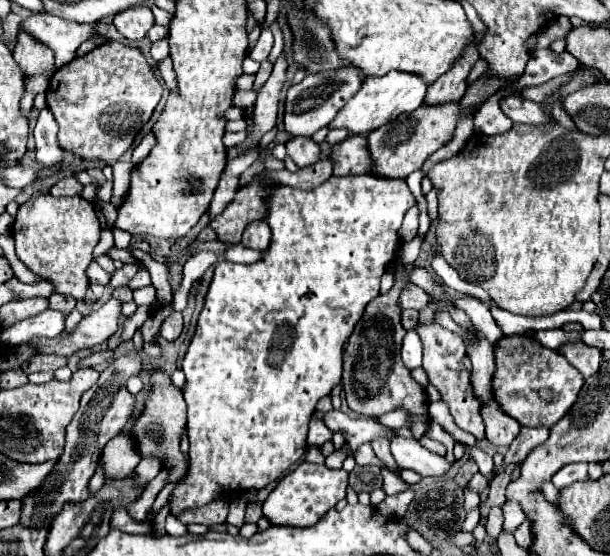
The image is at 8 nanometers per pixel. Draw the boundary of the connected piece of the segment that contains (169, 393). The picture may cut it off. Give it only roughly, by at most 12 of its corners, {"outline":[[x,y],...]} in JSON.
{"outline":[[153,375],[153,393],[131,433],[141,455],[165,455],[171,479],[187,473],[179,437],[183,393]]}

